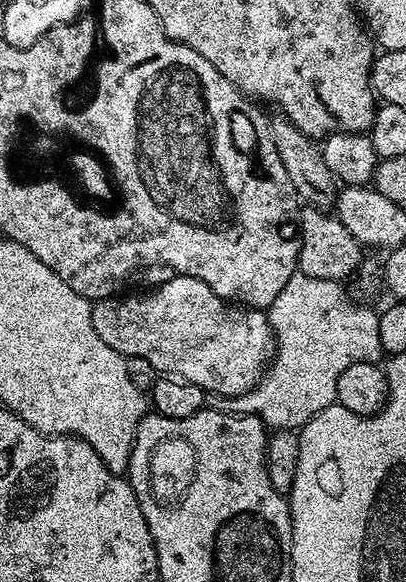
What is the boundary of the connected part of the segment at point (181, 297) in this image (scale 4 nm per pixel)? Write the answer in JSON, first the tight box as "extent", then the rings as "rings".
{"extent":[92,277,273,399],"rings":[[[174,277],[164,285],[156,285],[144,293],[147,293],[144,297],[123,295],[118,299],[104,299],[92,304],[93,331],[97,331],[101,340],[113,347],[113,351],[126,358],[149,359],[149,363],[153,363],[153,367],[160,374],[197,383],[197,387],[201,387],[208,394],[220,393],[220,398],[223,399],[239,397],[259,384],[273,345],[271,322],[264,310],[236,307],[217,296],[204,281],[192,277]]]}

